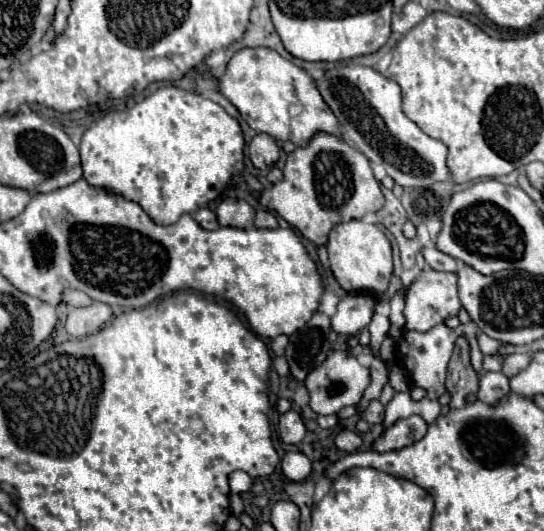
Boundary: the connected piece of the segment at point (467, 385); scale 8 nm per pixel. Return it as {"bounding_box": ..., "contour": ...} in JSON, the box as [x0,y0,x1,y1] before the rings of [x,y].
{"bounding_box":[446,337,478,409],"contour":[[[464,337],[456,339],[452,359],[448,363],[446,389],[452,395],[450,409],[460,409],[466,405],[466,397],[478,391],[478,375],[470,365],[470,347]]]}

